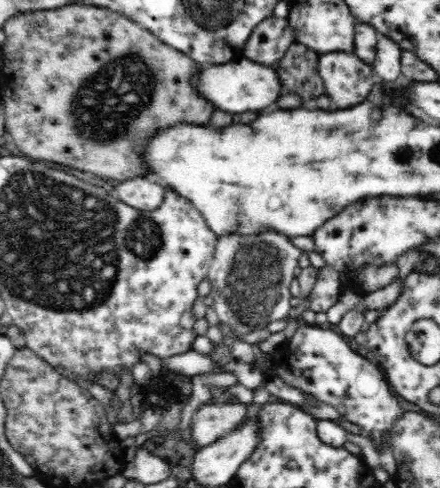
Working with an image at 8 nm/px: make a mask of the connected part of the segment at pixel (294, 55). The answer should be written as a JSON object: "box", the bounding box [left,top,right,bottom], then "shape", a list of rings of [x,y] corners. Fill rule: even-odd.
{"box":[275,41,327,106],"shape":[[[296,41],[293,45],[289,45],[285,57],[275,67],[275,72],[281,80],[282,94],[289,93],[293,96],[299,96],[306,106],[312,106],[320,96],[327,96],[324,81],[318,72],[318,57],[319,54],[316,51],[302,43]]]}

